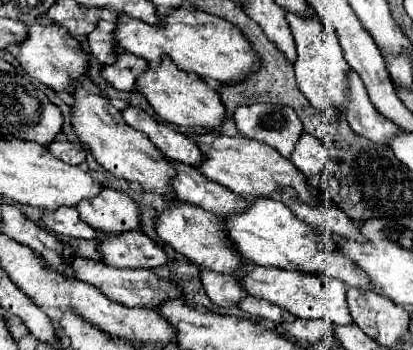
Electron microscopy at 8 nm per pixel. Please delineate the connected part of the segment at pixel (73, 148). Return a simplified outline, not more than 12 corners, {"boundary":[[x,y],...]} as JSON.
{"boundary":[[54,141],[48,145],[54,157],[80,165],[86,149],[80,143]]}

